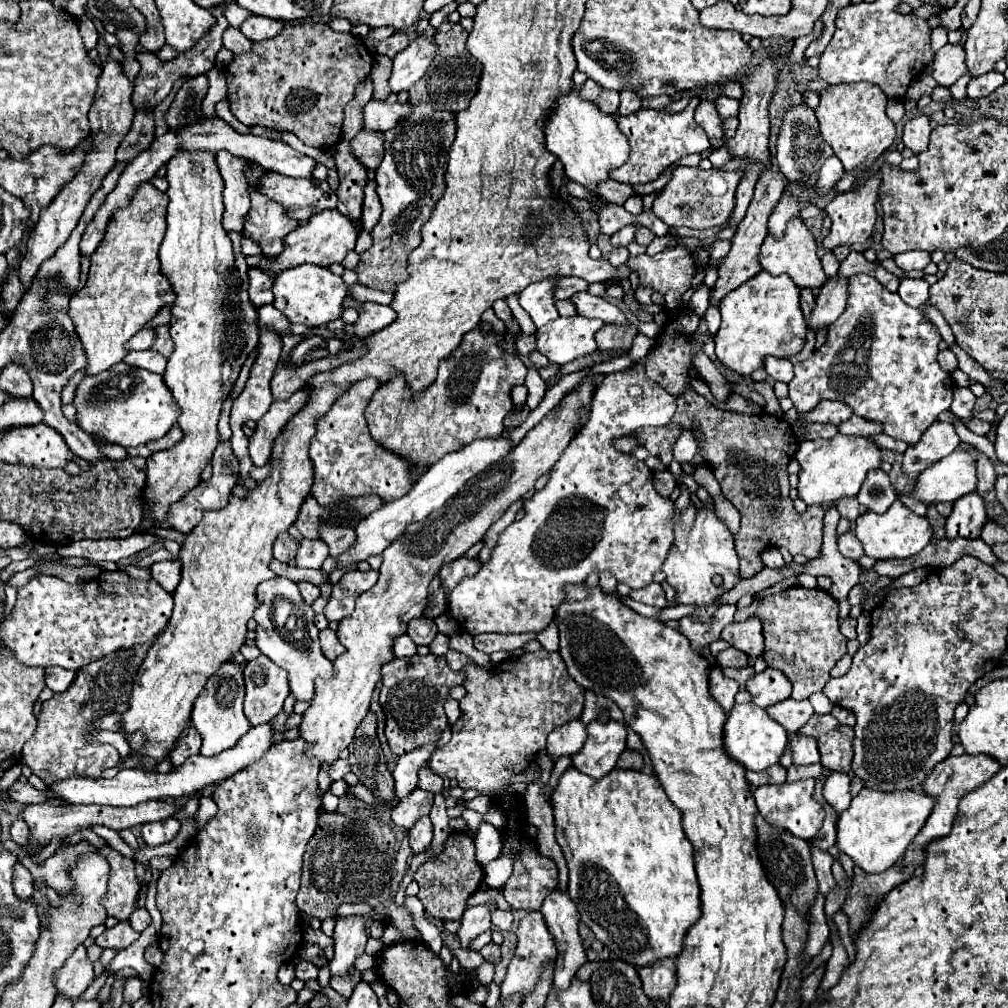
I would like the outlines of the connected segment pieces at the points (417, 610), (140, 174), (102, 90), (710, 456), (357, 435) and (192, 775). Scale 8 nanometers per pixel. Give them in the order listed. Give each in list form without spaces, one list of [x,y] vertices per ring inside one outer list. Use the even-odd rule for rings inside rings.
[[[588,375],[570,389],[534,429],[526,433],[508,457],[490,465],[490,471],[472,477],[454,497],[450,497],[450,501],[446,501],[446,505],[432,511],[424,521],[412,523],[406,533],[384,549],[378,583],[370,591],[362,593],[356,599],[354,613],[340,621],[338,637],[346,651],[332,663],[336,677],[328,681],[318,679],[312,707],[304,713],[300,737],[314,743],[312,749],[306,751],[308,757],[316,757],[320,763],[332,763],[338,759],[340,751],[350,745],[356,727],[370,711],[372,691],[380,681],[382,665],[394,659],[392,641],[404,635],[408,623],[422,617],[428,607],[428,585],[434,575],[440,573],[442,565],[464,557],[472,545],[480,543],[490,525],[496,523],[516,499],[532,491],[540,475],[554,467],[558,455],[564,453],[580,429],[580,409],[590,405],[592,393],[594,375]]]
[[[214,117],[214,119],[202,119],[202,121],[196,121],[194,125],[188,125],[188,127],[182,127],[182,129],[174,129],[174,131],[168,131],[166,135],[162,137],[156,137],[154,143],[142,151],[138,157],[134,157],[130,161],[130,165],[126,167],[126,171],[122,173],[116,189],[110,193],[110,197],[106,197],[104,205],[100,207],[100,211],[96,213],[94,221],[86,227],[86,233],[82,237],[82,243],[80,243],[80,251],[82,255],[92,255],[96,251],[96,247],[100,245],[100,241],[104,239],[104,229],[110,221],[110,215],[114,209],[118,207],[126,207],[128,201],[132,199],[132,193],[134,189],[144,183],[144,181],[150,181],[158,169],[162,165],[166,165],[170,161],[170,157],[174,157],[176,151],[208,151],[208,153],[218,153],[218,151],[228,151],[236,157],[242,157],[250,163],[256,163],[260,165],[262,169],[266,171],[276,171],[276,173],[282,173],[282,175],[288,175],[288,177],[310,177],[312,175],[312,169],[316,165],[316,161],[308,155],[302,155],[298,151],[294,151],[290,145],[286,143],[280,143],[280,141],[270,141],[270,139],[264,139],[264,137],[256,137],[252,133],[240,133],[236,131],[230,123],[226,123],[224,119],[220,117]]]
[[[100,37],[96,51],[100,55],[100,65],[102,65],[102,75],[98,81],[98,91],[94,97],[94,103],[90,107],[88,119],[90,119],[90,133],[94,135],[94,149],[86,155],[86,163],[82,165],[82,169],[78,171],[78,175],[58,193],[58,197],[40,213],[40,221],[36,223],[34,231],[30,231],[28,237],[28,251],[24,255],[24,261],[20,265],[20,281],[24,285],[24,289],[30,287],[34,273],[38,271],[38,267],[42,265],[44,259],[50,259],[56,249],[66,243],[66,239],[70,237],[72,229],[78,225],[90,197],[100,189],[102,179],[106,177],[106,173],[114,167],[116,163],[116,149],[122,143],[122,139],[126,137],[126,133],[132,127],[134,121],[134,105],[130,101],[130,93],[132,93],[132,83],[128,81],[128,77],[122,73],[122,65],[114,59],[108,57],[110,47],[104,43],[104,39]]]
[[[688,389],[684,395],[676,397],[678,409],[666,427],[640,429],[636,437],[658,457],[672,449],[682,427],[698,427],[704,435],[702,449],[706,463],[712,465],[712,473],[722,487],[722,495],[740,511],[742,523],[736,533],[736,551],[740,557],[742,577],[752,577],[764,569],[760,553],[774,547],[790,547],[790,553],[806,553],[808,559],[820,555],[822,549],[822,507],[810,507],[806,513],[798,513],[788,497],[790,483],[786,465],[798,449],[798,437],[792,431],[792,425],[782,417],[762,413],[758,415],[740,414],[716,407],[708,403],[694,389]],[[774,539],[774,541],[772,541]]]
[[[372,377],[354,383],[346,393],[342,393],[342,397],[334,401],[326,415],[318,417],[316,435],[310,441],[310,459],[314,463],[312,495],[322,507],[338,503],[342,497],[366,495],[378,495],[382,503],[390,503],[396,499],[396,495],[406,495],[414,485],[410,465],[406,465],[398,453],[382,449],[382,445],[374,443],[370,437],[364,411],[380,385],[382,383]]]
[[[262,723],[252,727],[234,749],[226,749],[226,753],[220,753],[218,757],[202,757],[194,755],[190,761],[184,761],[180,767],[174,767],[170,773],[154,773],[146,769],[120,769],[116,777],[112,779],[88,779],[88,777],[78,777],[78,779],[64,779],[50,789],[56,791],[64,801],[68,803],[94,803],[94,805],[112,805],[112,807],[134,807],[144,801],[160,801],[168,797],[182,797],[182,795],[194,795],[202,791],[208,785],[220,783],[228,779],[230,775],[246,769],[254,761],[258,761],[266,749],[274,743],[274,727],[272,723]]]

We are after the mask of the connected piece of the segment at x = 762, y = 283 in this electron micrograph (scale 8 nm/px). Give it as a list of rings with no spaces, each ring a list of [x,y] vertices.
[[[760,271],[738,289],[728,293],[720,301],[722,325],[714,335],[716,355],[730,369],[740,375],[750,375],[754,369],[762,367],[762,359],[772,357],[792,357],[806,343],[806,319],[800,309],[800,289],[786,275],[770,275]]]

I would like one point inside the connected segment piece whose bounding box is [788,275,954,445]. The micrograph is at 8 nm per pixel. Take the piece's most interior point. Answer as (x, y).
(879, 357)

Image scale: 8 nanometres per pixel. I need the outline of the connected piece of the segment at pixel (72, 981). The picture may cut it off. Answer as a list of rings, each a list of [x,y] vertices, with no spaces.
[[[80,945],[64,963],[64,967],[60,967],[56,973],[56,989],[58,993],[66,995],[66,997],[80,997],[96,979],[94,977],[94,969],[92,969],[92,961],[86,957],[86,947]]]

